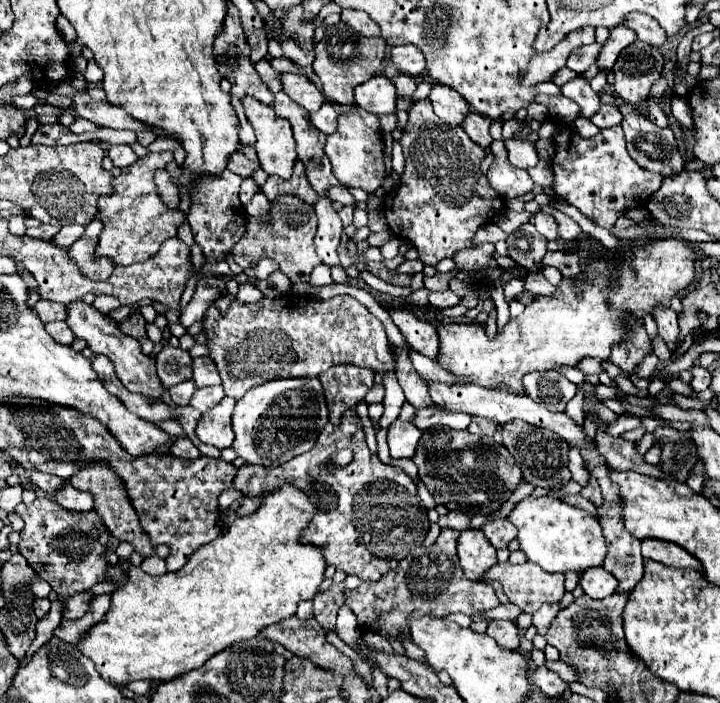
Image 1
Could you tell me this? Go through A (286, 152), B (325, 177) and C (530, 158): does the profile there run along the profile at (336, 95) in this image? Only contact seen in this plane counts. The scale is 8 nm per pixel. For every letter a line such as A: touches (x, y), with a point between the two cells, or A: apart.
A: apart
B: apart
C: apart

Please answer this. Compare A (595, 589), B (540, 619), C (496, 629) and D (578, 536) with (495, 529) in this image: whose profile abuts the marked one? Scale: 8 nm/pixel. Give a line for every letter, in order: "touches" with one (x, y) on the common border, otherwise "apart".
A: apart
B: apart
C: apart
D: touches (513, 525)

